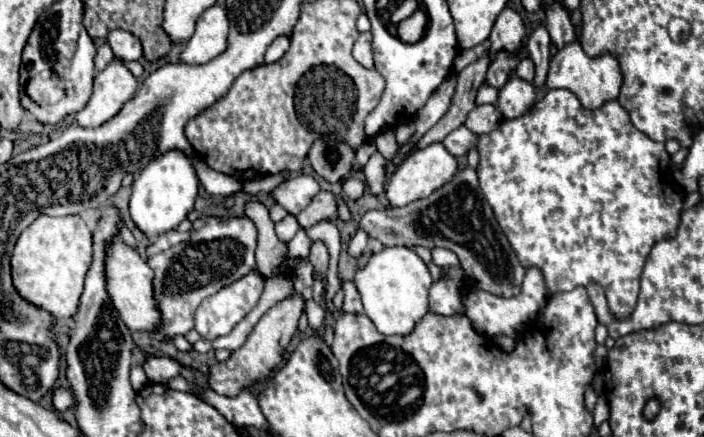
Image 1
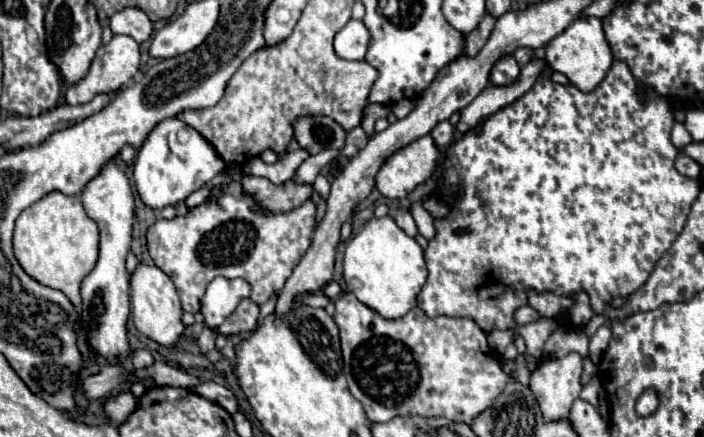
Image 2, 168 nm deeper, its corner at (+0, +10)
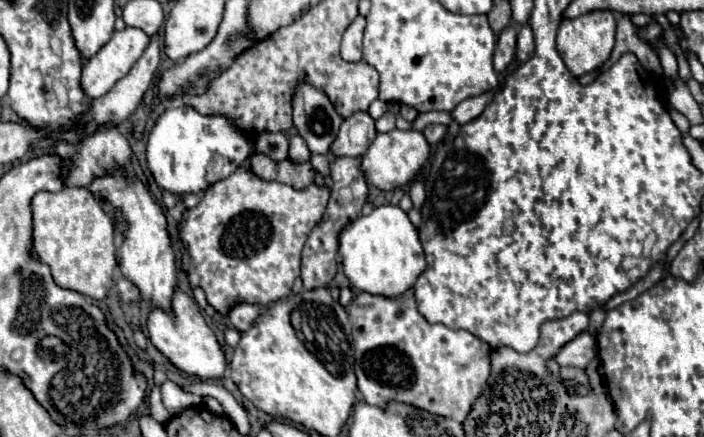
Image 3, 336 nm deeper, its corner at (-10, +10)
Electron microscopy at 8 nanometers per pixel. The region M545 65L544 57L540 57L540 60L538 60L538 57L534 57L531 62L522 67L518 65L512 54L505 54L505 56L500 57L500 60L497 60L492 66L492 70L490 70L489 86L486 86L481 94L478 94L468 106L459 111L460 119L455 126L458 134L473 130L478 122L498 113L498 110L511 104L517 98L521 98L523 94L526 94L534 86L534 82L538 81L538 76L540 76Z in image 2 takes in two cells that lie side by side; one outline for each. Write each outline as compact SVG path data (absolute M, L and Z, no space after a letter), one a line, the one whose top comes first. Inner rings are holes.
M505 54L492 66L489 83L494 84L494 86L512 84L520 74L520 67L512 54Z
M534 57L531 62L520 67L520 74L512 84L494 86L489 83L489 86L486 86L481 94L478 94L468 106L459 111L460 119L455 126L458 134L473 130L478 122L498 113L498 110L511 104L517 98L521 98L534 86L534 82L538 81L538 76L545 65L544 57L540 57L540 60L538 57Z

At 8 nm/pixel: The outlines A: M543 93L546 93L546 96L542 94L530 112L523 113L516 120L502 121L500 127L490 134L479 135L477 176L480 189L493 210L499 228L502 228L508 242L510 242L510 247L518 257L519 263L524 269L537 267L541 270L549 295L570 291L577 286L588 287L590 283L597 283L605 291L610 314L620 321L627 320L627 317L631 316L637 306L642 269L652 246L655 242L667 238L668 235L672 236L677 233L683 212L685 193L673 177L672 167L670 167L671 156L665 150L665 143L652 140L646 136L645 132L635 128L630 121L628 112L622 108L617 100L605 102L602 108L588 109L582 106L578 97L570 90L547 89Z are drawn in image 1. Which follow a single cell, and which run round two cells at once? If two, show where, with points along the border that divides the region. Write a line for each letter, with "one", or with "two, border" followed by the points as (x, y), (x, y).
A: one

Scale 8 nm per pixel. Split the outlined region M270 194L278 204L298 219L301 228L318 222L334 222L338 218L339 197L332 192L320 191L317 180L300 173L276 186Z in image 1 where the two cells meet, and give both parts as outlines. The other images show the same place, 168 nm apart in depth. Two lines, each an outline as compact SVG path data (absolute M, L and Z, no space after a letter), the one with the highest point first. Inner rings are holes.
M300 173L299 175L294 174L293 178L276 186L270 194L272 194L275 204L296 216L307 207L307 204L310 204L319 191L317 180L314 180L312 176Z
M319 191L302 212L296 215L301 228L315 226L318 222L334 222L338 218L339 197L332 192Z

